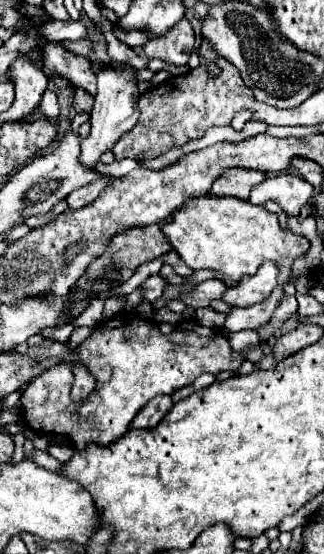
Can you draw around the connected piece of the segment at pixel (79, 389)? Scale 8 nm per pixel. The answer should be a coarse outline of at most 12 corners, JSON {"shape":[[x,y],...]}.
{"shape":[[79,363],[71,389],[73,401],[83,401],[95,387],[95,379]]}

